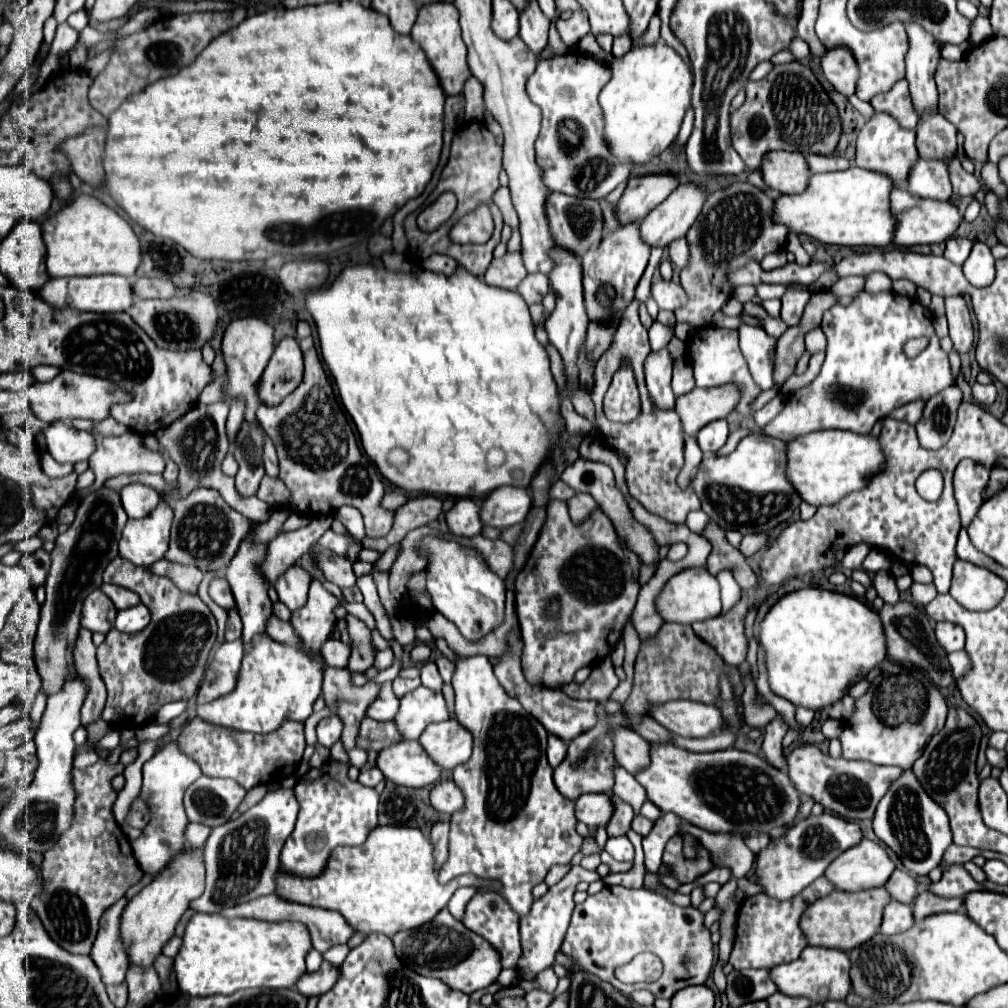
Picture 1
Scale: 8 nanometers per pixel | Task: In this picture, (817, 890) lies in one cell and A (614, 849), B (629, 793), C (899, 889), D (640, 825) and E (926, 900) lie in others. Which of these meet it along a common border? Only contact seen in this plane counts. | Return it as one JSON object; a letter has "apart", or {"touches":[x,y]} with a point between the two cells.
{"A":"apart","B":"apart","C":"apart","D":"apart","E":"apart"}

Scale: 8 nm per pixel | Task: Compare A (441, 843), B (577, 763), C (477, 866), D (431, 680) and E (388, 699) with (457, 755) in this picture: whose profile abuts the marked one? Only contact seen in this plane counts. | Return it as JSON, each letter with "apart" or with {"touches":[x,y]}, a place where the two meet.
{"A":"apart","B":"apart","C":{"touches":[472,739]},"D":"apart","E":"apart"}

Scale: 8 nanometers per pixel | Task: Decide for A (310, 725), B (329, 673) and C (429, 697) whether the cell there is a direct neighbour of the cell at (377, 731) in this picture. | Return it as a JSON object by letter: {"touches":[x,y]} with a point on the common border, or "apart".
{"A":"apart","B":{"touches":[358,731]},"C":{"touches":[399,729]}}

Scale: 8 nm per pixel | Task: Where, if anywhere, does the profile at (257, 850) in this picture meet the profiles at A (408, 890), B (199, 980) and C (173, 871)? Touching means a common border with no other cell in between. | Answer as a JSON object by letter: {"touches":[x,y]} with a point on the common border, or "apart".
{"A":{"touches":[275,880]},"B":{"touches":[208,913]},"C":{"touches":[205,875]}}

